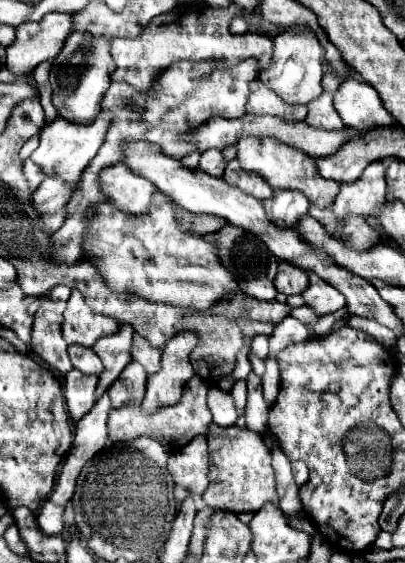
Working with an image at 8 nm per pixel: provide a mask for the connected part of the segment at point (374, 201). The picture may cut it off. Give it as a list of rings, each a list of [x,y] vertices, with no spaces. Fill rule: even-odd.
[[[372,162],[356,182],[342,184],[332,206],[334,216],[344,220],[344,216],[356,214],[364,216],[366,220],[374,220],[376,216],[372,216],[372,212],[376,212],[376,208],[380,208],[386,200],[384,170],[386,168],[382,162]]]

